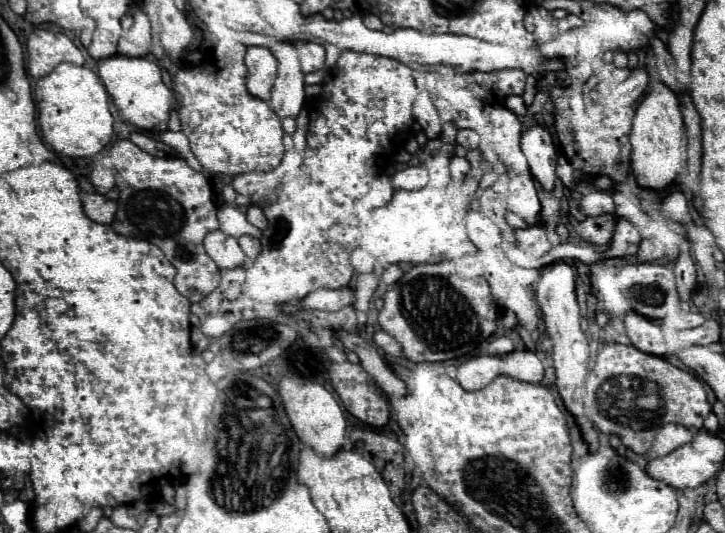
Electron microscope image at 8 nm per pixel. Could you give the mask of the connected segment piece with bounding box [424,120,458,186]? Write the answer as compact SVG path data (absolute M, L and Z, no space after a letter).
M452 120L444 122L442 138L428 142L424 146L424 162L426 162L428 174L430 174L430 186L446 186L450 182L448 162L450 162L450 156L454 154L456 132L458 132L458 128Z

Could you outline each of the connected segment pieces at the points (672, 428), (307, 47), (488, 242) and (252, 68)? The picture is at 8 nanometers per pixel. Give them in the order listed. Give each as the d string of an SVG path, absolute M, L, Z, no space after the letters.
M666 424L666 426L662 426L662 430L658 430L652 450L658 456L664 456L664 454L672 452L674 448L678 448L682 444L688 444L692 438L694 438L694 434L686 426L682 426L682 424Z
M306 42L300 46L300 64L302 64L302 72L316 72L324 66L324 50L322 46L314 44L314 42Z
M468 210L466 230L468 230L468 238L478 250L488 250L502 244L500 228L480 210Z
M248 48L244 56L246 90L252 98L270 100L272 84L276 78L276 60L266 48Z

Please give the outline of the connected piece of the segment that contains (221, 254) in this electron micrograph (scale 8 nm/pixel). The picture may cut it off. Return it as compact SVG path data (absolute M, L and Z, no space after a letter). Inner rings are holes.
M212 230L206 234L204 250L220 268L232 268L232 266L238 266L244 262L244 254L242 254L236 238L226 236L220 230Z

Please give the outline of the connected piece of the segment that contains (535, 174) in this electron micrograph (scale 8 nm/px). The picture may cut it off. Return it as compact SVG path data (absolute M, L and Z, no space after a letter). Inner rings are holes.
M532 126L520 140L520 148L528 160L530 176L546 190L552 192L556 186L556 148L552 144L550 134L540 128Z

